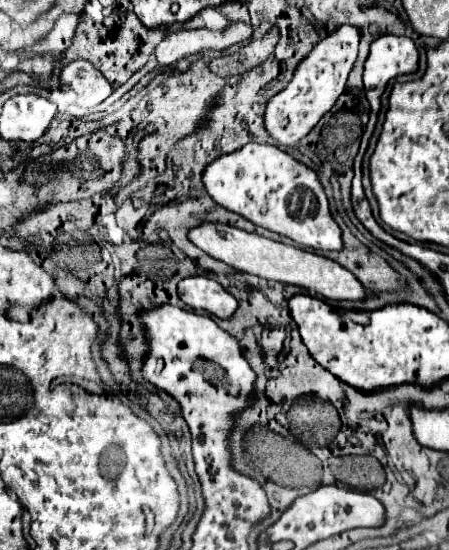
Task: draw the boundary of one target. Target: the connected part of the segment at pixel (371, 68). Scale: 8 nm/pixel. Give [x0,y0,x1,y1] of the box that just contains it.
[363,34,419,132]

